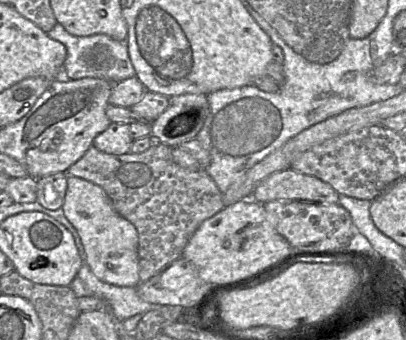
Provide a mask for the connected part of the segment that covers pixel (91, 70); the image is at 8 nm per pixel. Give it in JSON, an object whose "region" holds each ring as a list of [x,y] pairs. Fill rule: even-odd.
{"region":[[[58,22],[47,34],[51,39],[61,42],[67,49],[67,56],[63,66],[64,78],[78,80],[92,77],[105,79],[113,84],[117,84],[125,79],[136,76],[129,57],[126,40],[118,41],[105,34],[73,36]]]}

